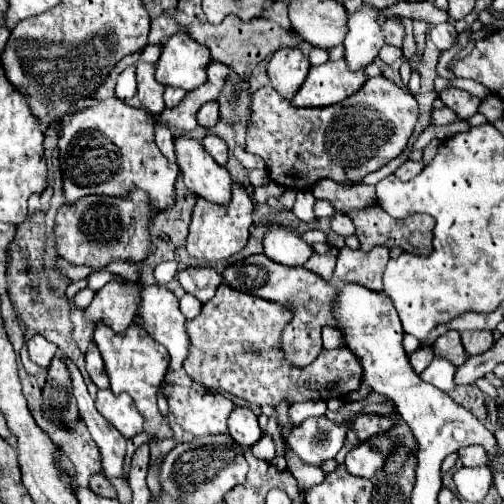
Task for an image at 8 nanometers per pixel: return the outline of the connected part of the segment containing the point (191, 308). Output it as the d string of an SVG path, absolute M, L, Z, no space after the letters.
M185 294L185 296L179 300L179 308L181 308L181 312L185 314L187 320L195 318L195 316L201 312L201 306L203 306L203 304L201 304L197 298L193 298L191 294Z

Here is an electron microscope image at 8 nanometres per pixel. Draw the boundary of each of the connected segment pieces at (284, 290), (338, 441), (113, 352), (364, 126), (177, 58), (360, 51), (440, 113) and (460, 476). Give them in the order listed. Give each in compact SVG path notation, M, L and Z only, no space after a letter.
M255 254L245 258L243 262L235 262L223 270L223 280L231 288L255 294L259 298L267 298L271 302L281 302L293 310L293 320L283 330L283 352L289 362L295 366L307 366L317 358L321 346L321 330L325 326L337 328L337 320L333 320L333 296L337 296L337 284L325 282L321 276L305 270L305 268L289 268L275 264L265 254Z
M327 416L309 418L289 430L287 444L309 464L321 466L323 460L335 458L345 440L345 426L337 426Z
M99 324L99 328L95 328L95 332L93 332L93 340L95 340L97 348L101 350L101 356L103 356L109 380L111 380L111 390L115 394L127 392L133 398L137 410L145 416L145 432L149 432L153 438L171 438L173 432L171 432L167 420L157 410L157 390L159 390L163 376L167 372L167 366L169 366L169 356L165 352L165 348L161 344L153 342L153 338L135 324L131 324L121 334L109 332L109 328L105 328L105 324Z
M377 76L367 78L361 90L339 104L297 108L271 86L253 92L245 152L265 160L269 178L291 190L305 190L323 178L339 184L361 184L369 174L397 158L417 122L417 102L411 92Z
M173 34L161 48L155 78L165 86L195 90L205 84L205 72L211 62L209 48L197 44L189 34Z
M363 6L359 12L349 16L349 32L345 36L345 62L347 68L351 70L361 70L369 66L379 50L385 44L383 32L381 32L381 22L379 22L379 12L373 6Z
M439 108L439 110L433 110L433 118L431 118L431 126L441 126L441 124L449 124L457 120L457 114L449 108Z
M463 466L453 474L453 480L455 480L457 492L465 500L481 502L493 484L493 474L491 474L489 466L481 466L481 468L465 468Z

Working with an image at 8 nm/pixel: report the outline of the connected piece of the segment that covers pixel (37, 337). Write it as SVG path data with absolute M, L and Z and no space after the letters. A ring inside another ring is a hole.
M33 334L27 342L29 346L29 356L35 364L39 364L41 368L47 368L51 358L57 354L57 346L49 340L45 340L41 334Z

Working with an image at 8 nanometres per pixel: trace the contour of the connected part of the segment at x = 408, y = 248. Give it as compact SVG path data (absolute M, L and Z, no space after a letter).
M373 206L367 210L355 210L349 214L349 218L357 226L357 238L361 242L361 250L369 250L373 246L385 246L385 248L399 246L403 248L403 252L411 252L419 256L427 256L431 252L435 220L427 214L413 214L407 220L395 220L395 218L389 218L389 214L383 212L383 208Z

